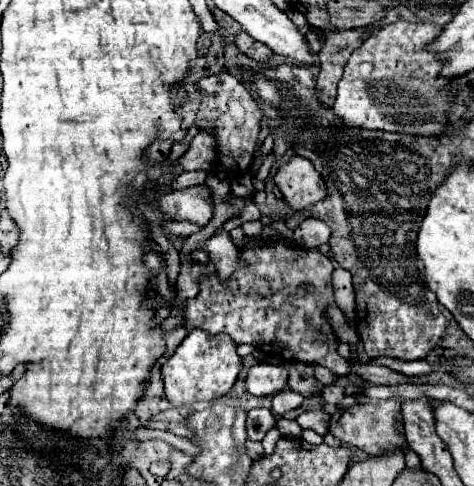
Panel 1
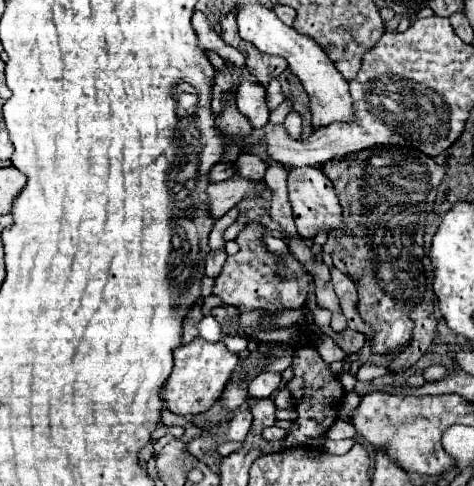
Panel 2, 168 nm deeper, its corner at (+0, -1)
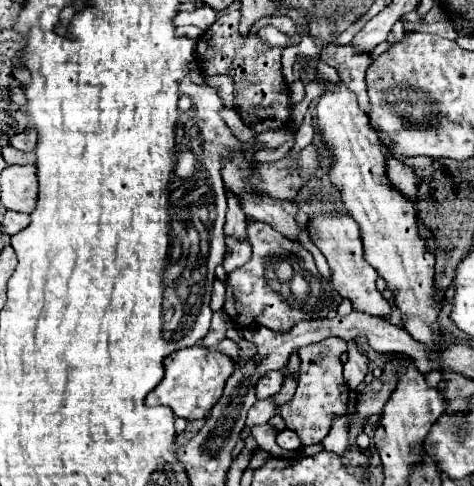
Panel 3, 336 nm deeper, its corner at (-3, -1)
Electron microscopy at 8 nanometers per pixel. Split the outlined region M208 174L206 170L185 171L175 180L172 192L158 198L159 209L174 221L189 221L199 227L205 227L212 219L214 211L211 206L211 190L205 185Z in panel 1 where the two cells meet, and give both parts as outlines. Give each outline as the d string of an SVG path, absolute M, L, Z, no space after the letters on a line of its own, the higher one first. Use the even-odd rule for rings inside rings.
M206 170L185 171L174 182L173 189L180 190L190 186L205 185L209 172Z
M206 185L173 189L170 194L157 200L159 209L174 221L189 221L205 227L212 219L214 208L211 206L212 193Z

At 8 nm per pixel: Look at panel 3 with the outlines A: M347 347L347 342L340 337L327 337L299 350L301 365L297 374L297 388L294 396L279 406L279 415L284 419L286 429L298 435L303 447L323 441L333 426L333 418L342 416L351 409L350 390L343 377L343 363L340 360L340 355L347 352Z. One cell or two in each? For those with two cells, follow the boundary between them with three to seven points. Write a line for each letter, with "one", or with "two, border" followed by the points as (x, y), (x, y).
A: one

